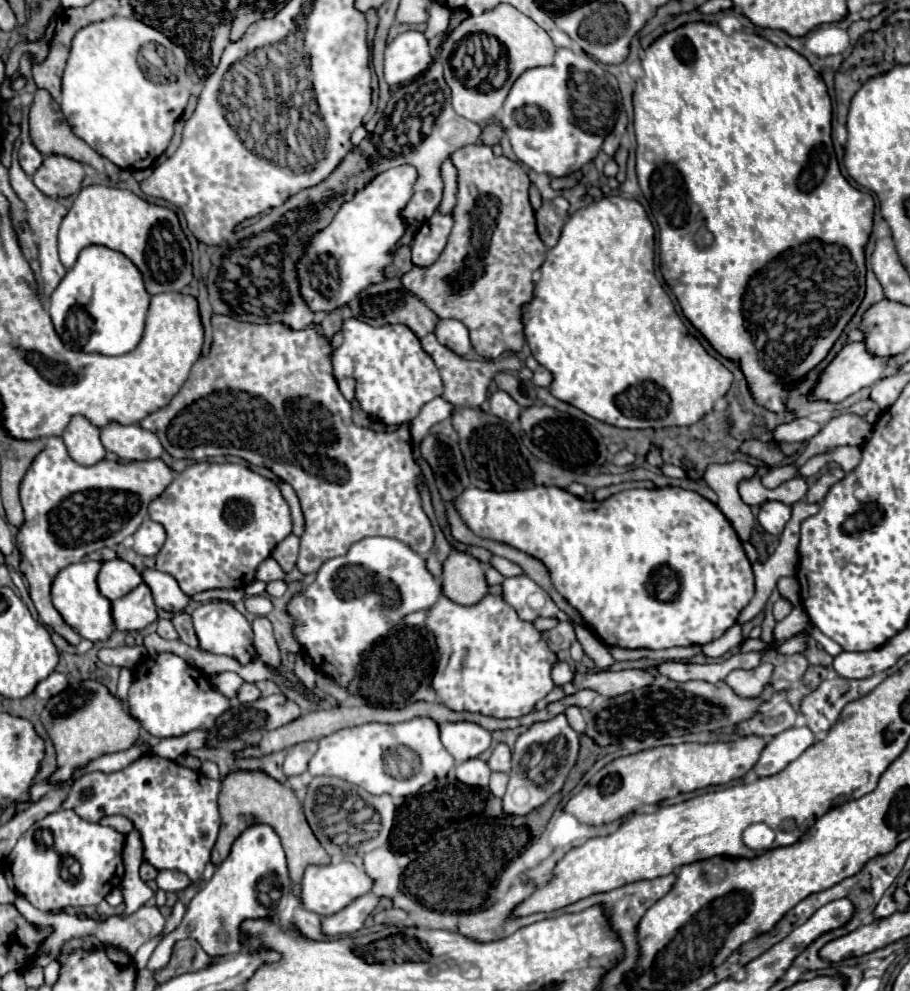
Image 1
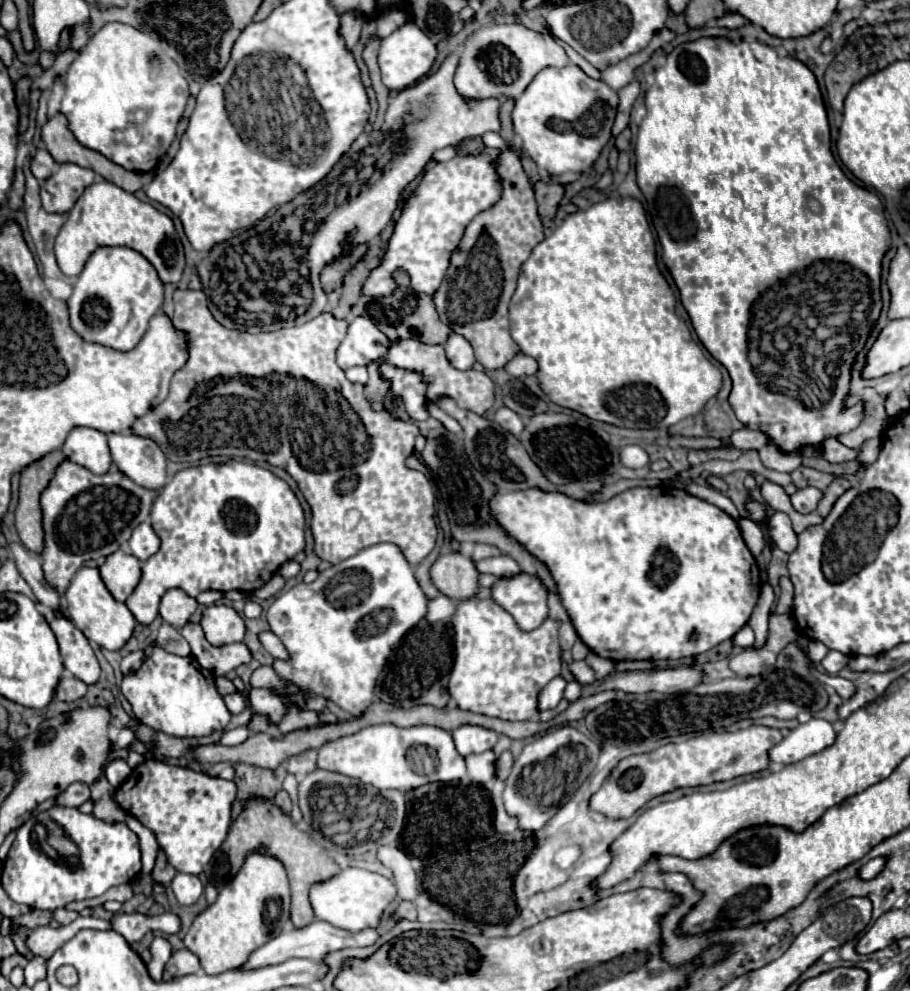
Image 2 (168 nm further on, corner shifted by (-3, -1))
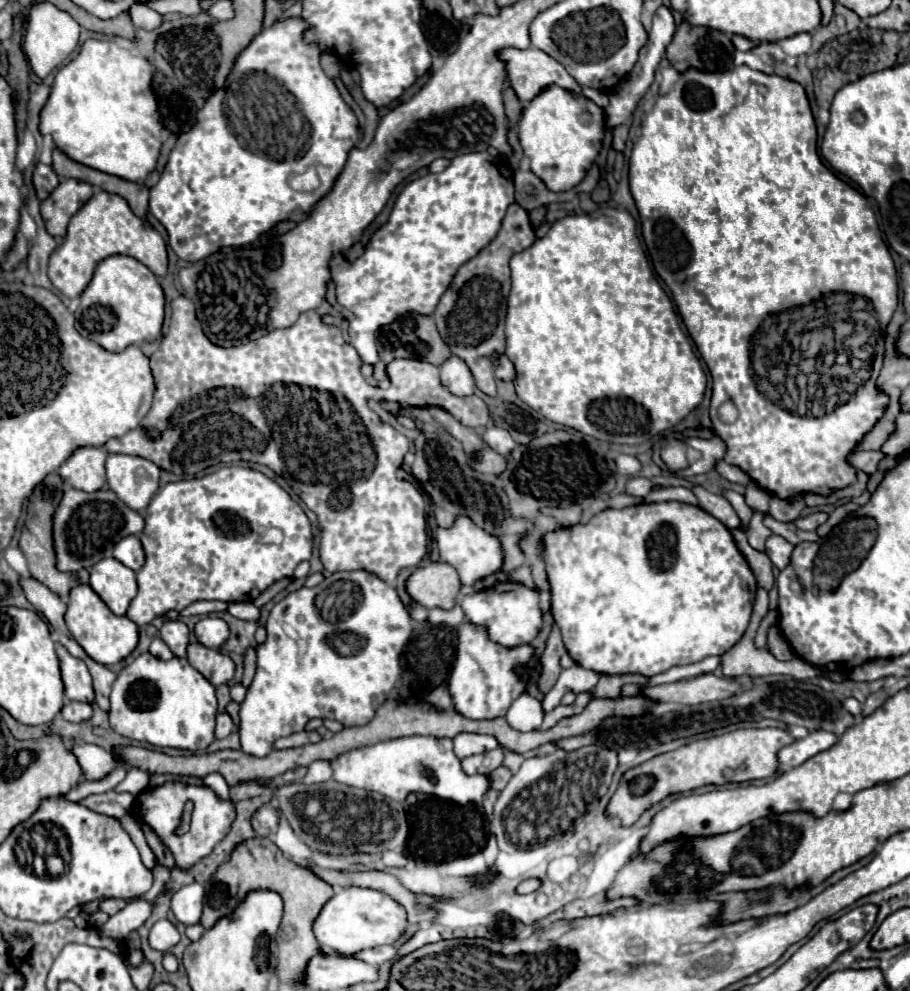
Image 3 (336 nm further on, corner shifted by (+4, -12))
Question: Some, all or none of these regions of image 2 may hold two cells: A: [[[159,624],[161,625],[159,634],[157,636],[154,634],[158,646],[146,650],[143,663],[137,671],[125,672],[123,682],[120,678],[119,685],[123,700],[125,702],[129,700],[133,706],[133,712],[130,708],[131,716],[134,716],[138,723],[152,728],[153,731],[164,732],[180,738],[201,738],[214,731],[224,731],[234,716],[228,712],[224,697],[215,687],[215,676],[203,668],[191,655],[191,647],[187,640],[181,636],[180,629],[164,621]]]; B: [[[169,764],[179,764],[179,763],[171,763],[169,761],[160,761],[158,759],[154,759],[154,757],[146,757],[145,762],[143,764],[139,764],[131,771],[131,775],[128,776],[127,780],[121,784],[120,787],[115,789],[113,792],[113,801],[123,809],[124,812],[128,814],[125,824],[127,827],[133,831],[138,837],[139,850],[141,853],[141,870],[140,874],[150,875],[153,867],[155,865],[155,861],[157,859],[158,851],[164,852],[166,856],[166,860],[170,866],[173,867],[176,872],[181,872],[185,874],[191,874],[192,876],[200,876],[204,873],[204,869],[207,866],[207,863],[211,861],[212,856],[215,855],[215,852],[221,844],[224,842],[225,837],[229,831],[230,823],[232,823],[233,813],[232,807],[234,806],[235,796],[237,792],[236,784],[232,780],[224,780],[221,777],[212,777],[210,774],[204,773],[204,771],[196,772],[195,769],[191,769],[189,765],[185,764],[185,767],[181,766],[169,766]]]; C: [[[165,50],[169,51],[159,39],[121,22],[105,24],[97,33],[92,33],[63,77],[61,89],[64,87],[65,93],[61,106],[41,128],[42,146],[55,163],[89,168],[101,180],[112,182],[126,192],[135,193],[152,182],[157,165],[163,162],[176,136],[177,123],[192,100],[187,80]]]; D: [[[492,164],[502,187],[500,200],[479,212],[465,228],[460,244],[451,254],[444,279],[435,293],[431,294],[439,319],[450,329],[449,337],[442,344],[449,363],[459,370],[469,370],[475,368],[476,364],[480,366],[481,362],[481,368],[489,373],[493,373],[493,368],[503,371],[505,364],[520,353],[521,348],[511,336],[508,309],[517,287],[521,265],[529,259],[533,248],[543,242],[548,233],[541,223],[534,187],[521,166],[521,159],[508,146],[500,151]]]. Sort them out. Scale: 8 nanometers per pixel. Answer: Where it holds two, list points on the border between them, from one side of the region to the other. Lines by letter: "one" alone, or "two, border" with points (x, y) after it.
A: two, border (158, 644), (170, 653), (181, 656), (190, 655)
B: two, border (128, 815), (130, 813), (154, 835), (160, 850)
C: two, border (58, 109), (66, 118), (70, 131), (79, 142), (99, 151), (126, 169), (153, 172)
D: two, border (450, 331), (459, 333), (469, 342), (477, 363)

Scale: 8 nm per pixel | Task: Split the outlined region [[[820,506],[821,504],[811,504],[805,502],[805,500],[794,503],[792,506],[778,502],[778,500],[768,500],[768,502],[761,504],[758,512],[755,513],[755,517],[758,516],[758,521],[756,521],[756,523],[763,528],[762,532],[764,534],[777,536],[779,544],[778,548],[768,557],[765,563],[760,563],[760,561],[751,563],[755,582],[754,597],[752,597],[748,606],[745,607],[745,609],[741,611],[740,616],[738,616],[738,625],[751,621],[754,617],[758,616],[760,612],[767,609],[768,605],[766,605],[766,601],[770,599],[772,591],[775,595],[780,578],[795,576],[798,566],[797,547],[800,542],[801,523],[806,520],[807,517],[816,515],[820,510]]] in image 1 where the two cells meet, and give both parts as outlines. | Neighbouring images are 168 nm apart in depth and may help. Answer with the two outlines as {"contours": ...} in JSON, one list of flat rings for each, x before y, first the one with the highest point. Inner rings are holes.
{"contours":[[[768,500,761,504,755,517,758,516,756,523,763,528,764,534,781,536,784,532,785,525,791,518,791,506,786,505,778,500]],[[805,500,800,501,799,503,794,503,791,506,791,518,789,523,785,525,784,532,781,536,778,537,779,544,778,548,775,549,774,553,768,557,768,560,765,563,760,563,756,561,751,563,752,573,754,575,754,597,752,597,748,606,741,611,740,616,738,616,737,622,738,625,751,621,754,617,758,616,760,612,767,609,766,601,770,599,770,595,775,595,777,590,778,580,786,576,795,576,795,572,798,566,797,558,797,547,800,542,800,529,801,523,806,520,807,517,814,516,820,510,821,504,811,504,805,502]]]}

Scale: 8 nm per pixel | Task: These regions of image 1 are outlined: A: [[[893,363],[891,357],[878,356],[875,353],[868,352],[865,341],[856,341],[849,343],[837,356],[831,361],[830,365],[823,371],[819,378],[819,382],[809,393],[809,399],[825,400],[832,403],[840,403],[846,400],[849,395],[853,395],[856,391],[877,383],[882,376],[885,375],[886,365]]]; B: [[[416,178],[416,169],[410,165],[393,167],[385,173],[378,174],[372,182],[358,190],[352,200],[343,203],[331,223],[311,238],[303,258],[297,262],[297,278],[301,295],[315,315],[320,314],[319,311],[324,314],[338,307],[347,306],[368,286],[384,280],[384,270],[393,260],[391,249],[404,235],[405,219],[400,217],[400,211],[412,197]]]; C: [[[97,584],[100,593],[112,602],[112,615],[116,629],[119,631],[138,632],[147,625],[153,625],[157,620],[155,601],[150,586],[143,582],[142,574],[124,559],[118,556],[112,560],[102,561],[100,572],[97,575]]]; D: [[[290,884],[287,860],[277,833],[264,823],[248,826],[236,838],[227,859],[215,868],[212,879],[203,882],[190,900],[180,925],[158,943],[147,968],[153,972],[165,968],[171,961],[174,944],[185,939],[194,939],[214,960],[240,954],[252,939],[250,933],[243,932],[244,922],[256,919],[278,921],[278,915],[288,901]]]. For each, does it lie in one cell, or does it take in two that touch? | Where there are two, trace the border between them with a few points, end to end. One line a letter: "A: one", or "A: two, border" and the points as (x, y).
A: one
B: one
C: two, border (142, 582), (127, 592), (112, 602)
D: one

